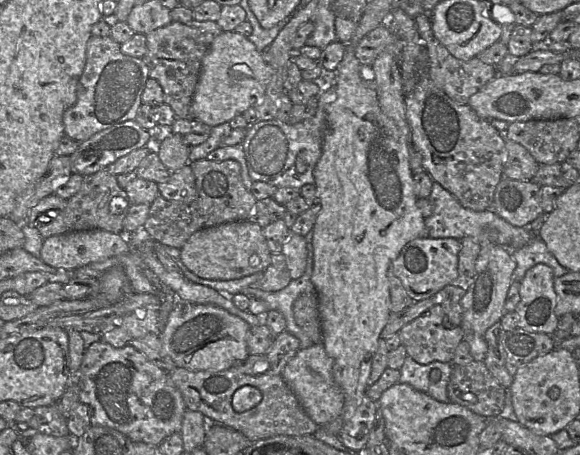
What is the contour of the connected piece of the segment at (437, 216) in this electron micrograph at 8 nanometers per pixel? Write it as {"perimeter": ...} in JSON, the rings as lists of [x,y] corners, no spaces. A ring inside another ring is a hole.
{"perimeter":[[[433,183],[431,194],[428,197],[433,206],[433,213],[425,218],[424,224],[429,238],[454,238],[461,241],[470,237],[479,245],[497,244],[512,251],[528,244],[533,234],[526,227],[516,227],[498,216],[491,208],[483,211],[474,211],[463,207],[456,198],[438,183]]]}

